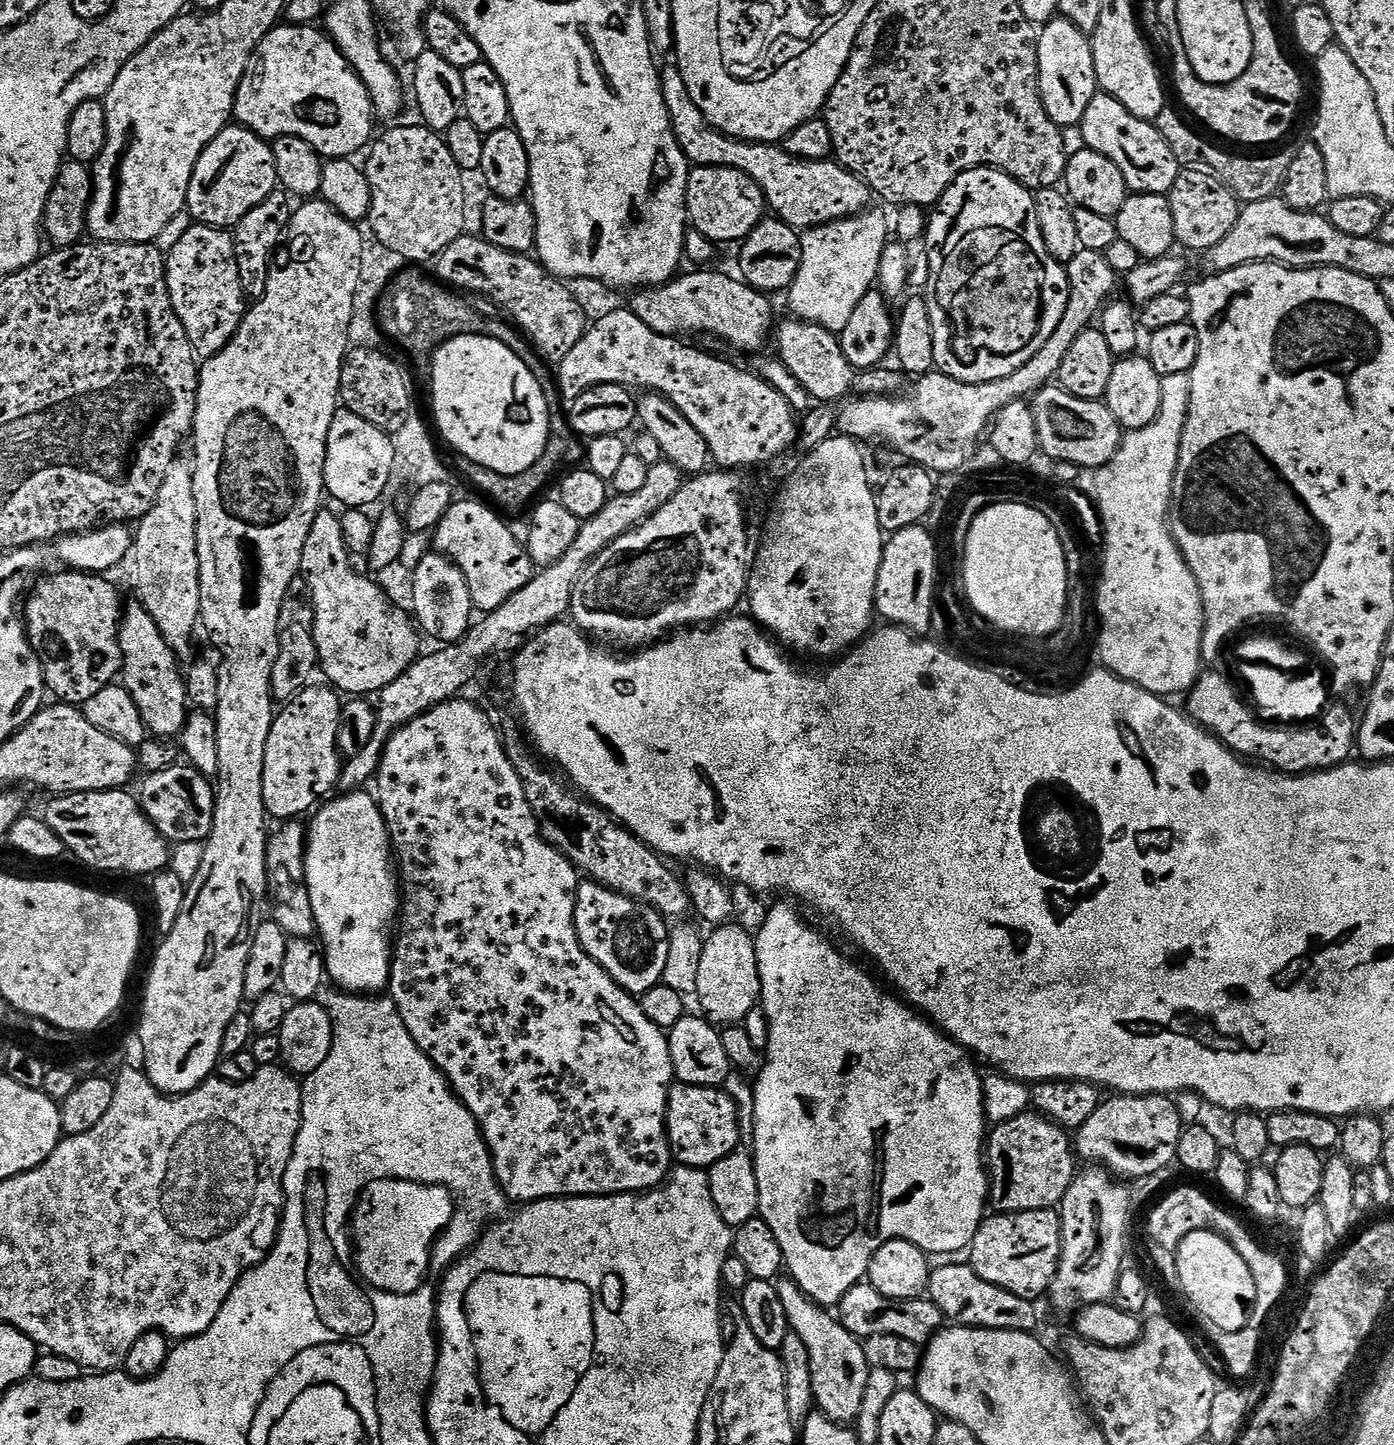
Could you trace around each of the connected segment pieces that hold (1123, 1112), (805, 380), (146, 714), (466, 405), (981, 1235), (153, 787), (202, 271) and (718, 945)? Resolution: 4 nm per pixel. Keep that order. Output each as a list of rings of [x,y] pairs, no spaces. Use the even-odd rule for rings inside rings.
[[[1116,1094],[1111,1097],[1113,1100],[1105,1099],[1094,1114],[1092,1114],[1087,1122],[1082,1125],[1074,1136],[1074,1151],[1081,1161],[1086,1161],[1089,1165],[1099,1166],[1110,1171],[1113,1177],[1123,1178],[1125,1181],[1144,1180],[1147,1176],[1156,1176],[1163,1168],[1173,1167],[1176,1159],[1176,1151],[1178,1150],[1178,1138],[1182,1131],[1182,1123],[1179,1118],[1178,1110],[1175,1108],[1175,1102],[1168,1096],[1130,1096],[1127,1094]]]
[[[787,319],[781,324],[779,321],[774,332],[774,344],[776,340],[780,360],[788,367],[789,374],[813,396],[813,401],[835,405],[836,400],[843,401],[851,397],[853,393],[863,398],[865,396],[894,396],[905,391],[906,376],[903,371],[891,372],[888,366],[880,366],[861,374],[846,358],[837,333],[824,329],[822,325],[815,324],[814,321]]]
[[[135,602],[123,609],[122,623],[120,625],[120,645],[124,655],[124,667],[122,669],[122,684],[132,695],[137,704],[138,712],[141,714],[142,722],[147,731],[156,738],[176,738],[184,731],[184,726],[188,722],[190,715],[190,701],[188,694],[188,685],[186,683],[185,673],[180,672],[181,661],[166,642],[162,630],[154,622],[154,618],[144,608],[143,603]]]
[[[459,336],[453,340],[447,340],[444,344],[439,345],[431,353],[432,356],[432,416],[434,428],[437,433],[444,435],[444,440],[456,452],[461,452],[467,463],[477,464],[486,470],[494,470],[498,474],[506,474],[513,476],[514,474],[522,474],[526,470],[530,470],[532,466],[543,458],[545,452],[550,447],[548,435],[552,432],[552,416],[548,413],[548,396],[549,393],[538,382],[538,378],[526,366],[526,362],[522,362],[522,358],[518,358],[518,354],[514,354],[514,350],[510,350],[508,344],[498,342],[489,336]]]
[[[1047,1208],[989,1215],[972,1239],[971,1252],[970,1263],[978,1278],[986,1278],[986,1282],[1010,1290],[1010,1294],[1043,1297],[1059,1269],[1060,1255],[1063,1253],[1060,1217]]]
[[[177,762],[171,768],[163,768],[161,772],[145,775],[143,778],[144,785],[138,791],[140,806],[165,840],[173,845],[207,841],[214,830],[217,794],[209,777],[203,776],[197,768]]]
[[[193,224],[180,242],[167,253],[165,280],[171,295],[172,308],[178,314],[197,357],[205,360],[216,356],[236,335],[248,309],[248,296],[238,270],[235,237],[227,229],[208,224]]]
[[[729,922],[719,925],[712,937],[710,935],[704,941],[702,950],[702,964],[698,975],[698,988],[694,995],[695,999],[700,1000],[699,1011],[711,1023],[717,1026],[736,1026],[751,1014],[757,1011],[760,1004],[760,975],[758,974],[758,958],[756,957],[756,941],[753,933],[747,932],[744,928],[739,928],[736,922]]]

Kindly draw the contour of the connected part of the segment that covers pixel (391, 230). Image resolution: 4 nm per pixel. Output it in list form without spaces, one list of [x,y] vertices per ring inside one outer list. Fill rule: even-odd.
[[[419,127],[392,128],[367,153],[366,171],[372,191],[371,235],[402,254],[405,262],[435,261],[454,238],[466,232],[462,169],[454,162],[454,154],[450,154],[448,141],[441,133]]]

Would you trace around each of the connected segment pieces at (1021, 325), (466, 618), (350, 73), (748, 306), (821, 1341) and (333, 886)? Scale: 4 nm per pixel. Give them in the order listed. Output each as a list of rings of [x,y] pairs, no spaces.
[[[975,168],[964,172],[955,182],[948,187],[946,194],[935,205],[934,211],[927,221],[926,241],[928,240],[928,264],[936,275],[936,301],[933,299],[930,304],[929,316],[933,322],[933,358],[935,367],[944,372],[947,376],[953,376],[956,380],[977,384],[978,382],[994,382],[998,378],[1006,378],[1014,374],[1058,330],[1058,322],[1062,322],[1062,314],[1066,314],[1066,306],[1070,302],[1070,282],[1068,281],[1068,270],[1065,265],[1060,264],[1046,250],[1046,242],[1042,238],[1042,230],[1038,222],[1038,210],[1036,209],[1036,197],[1033,189],[1026,188],[1019,184],[1013,176],[1007,176],[997,168]]]
[[[429,550],[412,572],[412,604],[416,607],[415,619],[425,633],[437,636],[444,644],[454,644],[464,639],[474,627],[472,591],[466,574],[449,556]]]
[[[285,23],[283,26],[271,28],[265,34],[236,91],[234,120],[237,125],[257,132],[269,142],[283,136],[297,136],[310,142],[310,146],[314,146],[314,150],[319,152],[321,157],[352,158],[357,155],[355,152],[363,153],[373,139],[372,98],[362,78],[340,53],[332,37],[321,29],[320,33],[318,29],[316,26]]]
[[[692,270],[696,272],[685,271],[677,275],[666,284],[655,288],[640,290],[635,293],[636,296],[630,301],[632,312],[650,330],[654,330],[663,336],[679,337],[680,332],[709,332],[712,336],[717,336],[720,340],[725,340],[728,344],[733,344],[740,352],[756,352],[764,343],[769,343],[770,337],[774,332],[774,320],[772,324],[772,304],[765,293],[744,282],[743,279],[735,275],[727,276],[724,272],[708,272],[712,270]]]
[[[794,1282],[781,1283],[779,1285],[782,1304],[786,1306],[786,1316],[788,1318],[788,1327],[798,1339],[804,1343],[804,1348],[808,1351],[808,1372],[812,1375],[812,1396],[816,1399],[815,1407],[824,1415],[829,1416],[836,1423],[847,1425],[848,1420],[852,1420],[864,1408],[864,1399],[868,1396],[868,1368],[870,1369],[870,1356],[859,1339],[850,1334],[840,1325],[839,1319],[832,1316],[827,1307],[815,1304],[812,1299]]]
[[[348,790],[340,795],[344,796],[338,797],[337,800],[329,799],[315,813],[315,816],[317,816],[316,821],[312,824],[312,828],[310,824],[310,831],[306,838],[306,866],[308,869],[306,874],[306,889],[308,891],[310,906],[313,907],[313,914],[316,918],[318,940],[324,950],[324,961],[328,967],[328,980],[331,983],[341,984],[344,990],[352,994],[380,994],[389,987],[392,978],[394,929],[397,927],[398,917],[402,911],[402,885],[398,879],[397,869],[394,867],[394,853],[390,833],[384,821],[384,816],[380,812],[377,797],[368,790]]]

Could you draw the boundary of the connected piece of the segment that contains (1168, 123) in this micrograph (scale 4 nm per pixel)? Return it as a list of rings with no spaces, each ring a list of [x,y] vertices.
[[[1165,106],[1162,114],[1158,114],[1155,120],[1157,130],[1166,138],[1170,150],[1175,154],[1176,161],[1181,166],[1196,166],[1200,156],[1204,159],[1203,167],[1211,170],[1219,176],[1225,184],[1231,188],[1236,199],[1244,204],[1253,204],[1263,200],[1271,200],[1283,189],[1287,178],[1287,171],[1290,170],[1293,153],[1280,152],[1277,156],[1235,156],[1216,144],[1208,144],[1200,152],[1200,136],[1172,109],[1172,106]]]

